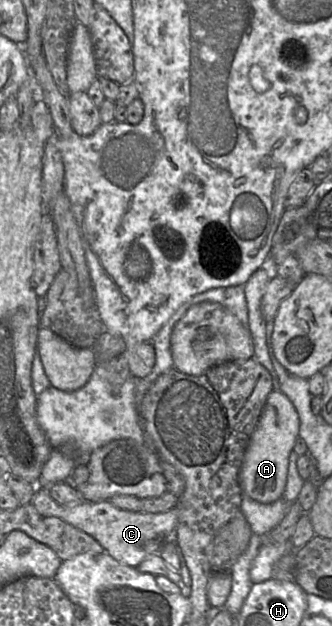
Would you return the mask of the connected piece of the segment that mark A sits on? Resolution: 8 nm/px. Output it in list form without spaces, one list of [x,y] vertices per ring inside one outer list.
[[[278,390],[271,391],[241,464],[239,485],[244,495],[262,503],[282,498],[288,476],[289,455],[299,438],[299,428],[299,416],[290,399]]]

